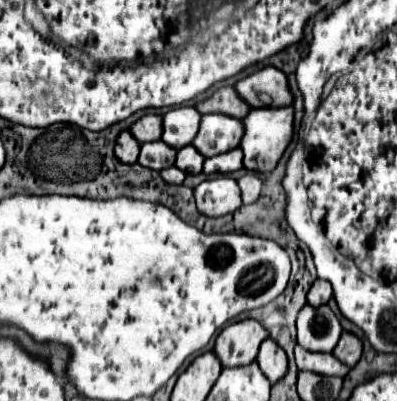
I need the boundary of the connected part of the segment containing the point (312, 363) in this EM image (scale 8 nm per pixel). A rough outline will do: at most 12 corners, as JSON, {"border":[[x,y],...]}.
{"border":[[296,346],[298,370],[346,376],[350,370],[332,354]]}

